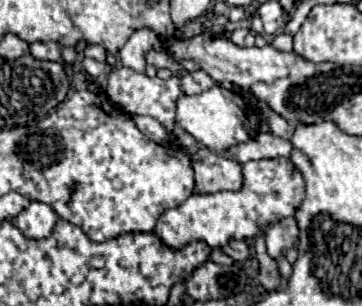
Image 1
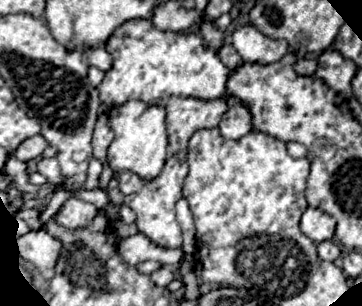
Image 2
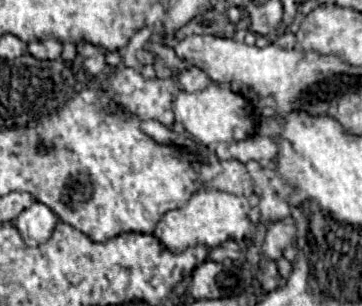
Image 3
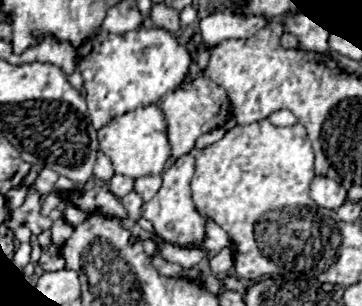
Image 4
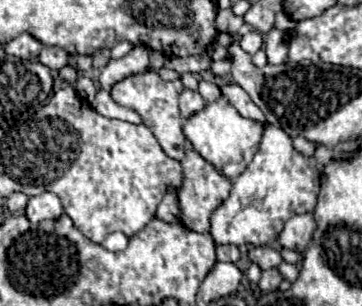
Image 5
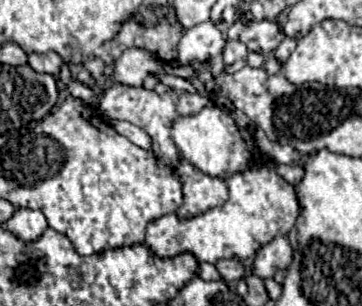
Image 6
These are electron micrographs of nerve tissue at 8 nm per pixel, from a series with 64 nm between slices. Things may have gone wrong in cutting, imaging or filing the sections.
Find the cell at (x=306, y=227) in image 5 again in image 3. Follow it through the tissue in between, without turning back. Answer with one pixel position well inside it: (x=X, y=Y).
(x=281, y=234)

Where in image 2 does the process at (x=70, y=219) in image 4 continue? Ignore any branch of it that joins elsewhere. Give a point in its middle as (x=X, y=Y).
(x=50, y=81)

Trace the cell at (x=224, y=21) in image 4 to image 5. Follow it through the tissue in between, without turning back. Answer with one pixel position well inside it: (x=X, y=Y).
(x=223, y=282)

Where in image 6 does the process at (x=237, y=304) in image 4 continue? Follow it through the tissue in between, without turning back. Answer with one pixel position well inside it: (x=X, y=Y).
(x=48, y=63)

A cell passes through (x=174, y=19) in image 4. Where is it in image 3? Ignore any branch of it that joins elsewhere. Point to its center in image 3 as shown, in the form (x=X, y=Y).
(x=230, y=250)

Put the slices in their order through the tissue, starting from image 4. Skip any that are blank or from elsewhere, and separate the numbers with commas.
4, 5, 2, 6, 1, 3

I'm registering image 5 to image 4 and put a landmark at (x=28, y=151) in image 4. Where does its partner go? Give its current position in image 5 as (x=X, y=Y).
(x=307, y=67)

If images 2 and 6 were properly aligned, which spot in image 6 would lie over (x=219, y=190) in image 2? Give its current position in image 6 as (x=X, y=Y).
(x=120, y=171)

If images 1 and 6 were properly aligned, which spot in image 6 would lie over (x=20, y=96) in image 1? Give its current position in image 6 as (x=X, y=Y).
(x=14, y=104)

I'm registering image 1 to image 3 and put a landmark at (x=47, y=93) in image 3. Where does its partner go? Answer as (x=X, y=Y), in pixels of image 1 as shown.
(x=47, y=93)

